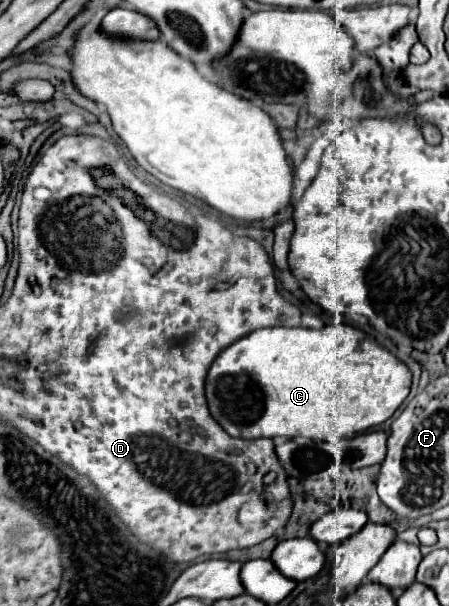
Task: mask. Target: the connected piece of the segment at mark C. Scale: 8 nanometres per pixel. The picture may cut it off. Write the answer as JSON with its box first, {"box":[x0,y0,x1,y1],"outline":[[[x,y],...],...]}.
{"box":[206,324,412,440],"outline":[[[336,324],[336,326],[324,326],[320,330],[276,326],[276,328],[254,330],[252,334],[240,338],[238,342],[230,344],[226,350],[220,352],[220,356],[214,360],[214,364],[212,364],[210,372],[208,372],[208,378],[206,378],[206,398],[208,398],[208,406],[210,406],[212,416],[234,438],[276,438],[276,436],[296,438],[296,436],[306,436],[306,438],[322,440],[324,434],[326,436],[340,436],[340,438],[344,438],[344,436],[350,436],[350,434],[366,432],[368,428],[382,424],[406,400],[406,396],[410,394],[410,386],[412,386],[412,372],[410,372],[410,368],[402,360],[398,360],[390,350],[386,350],[382,344],[378,344],[378,340],[374,336],[362,332],[362,330],[354,328],[354,326]]]}

